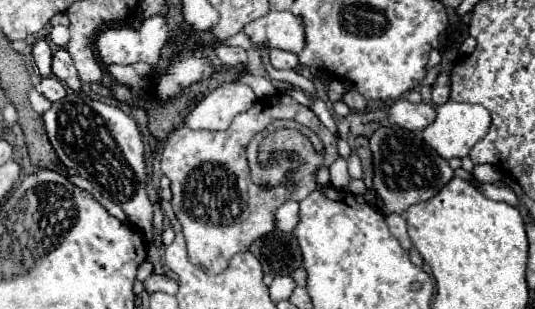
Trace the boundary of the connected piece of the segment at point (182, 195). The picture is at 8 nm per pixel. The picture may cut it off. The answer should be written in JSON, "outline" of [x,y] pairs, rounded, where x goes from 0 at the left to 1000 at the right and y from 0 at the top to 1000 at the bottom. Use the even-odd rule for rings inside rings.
{"outline":[[[512,307],[475,333],[475,346],[445,372],[422,424],[363,424],[348,405],[333,411],[325,430],[318,430],[303,489],[303,560],[318,579],[321,676],[340,728],[355,845],[393,890],[419,877],[434,825],[445,812],[464,812],[464,793],[475,786],[475,773],[512,741],[512,683],[531,650],[564,650],[579,618],[587,618],[591,547],[602,534],[617,540],[628,508],[628,443],[598,398],[579,346],[553,333],[538,307]],[[516,385],[550,385],[553,398],[583,417],[606,463],[606,489],[591,495],[583,463],[553,417],[516,424],[486,463],[482,515],[490,534],[505,528],[527,495],[561,508],[564,528],[538,566],[538,579],[550,592],[550,618],[531,599],[486,605],[467,579],[460,469],[482,424],[497,417]]]}

